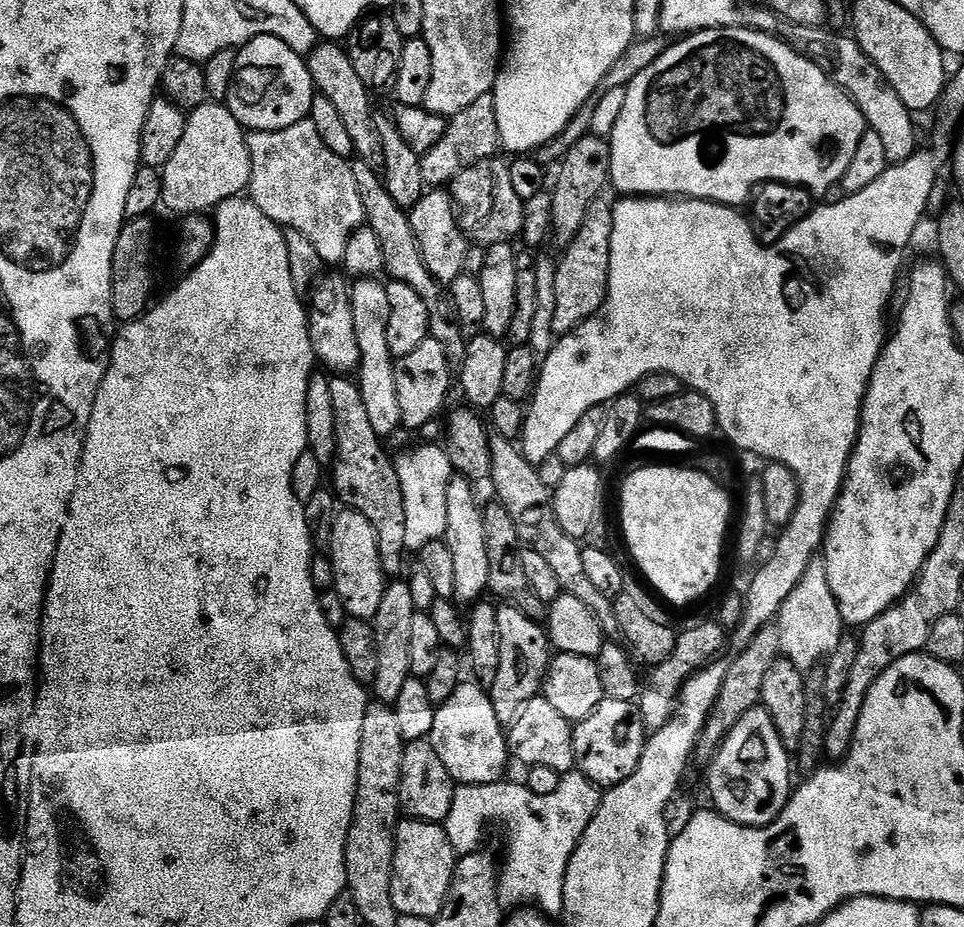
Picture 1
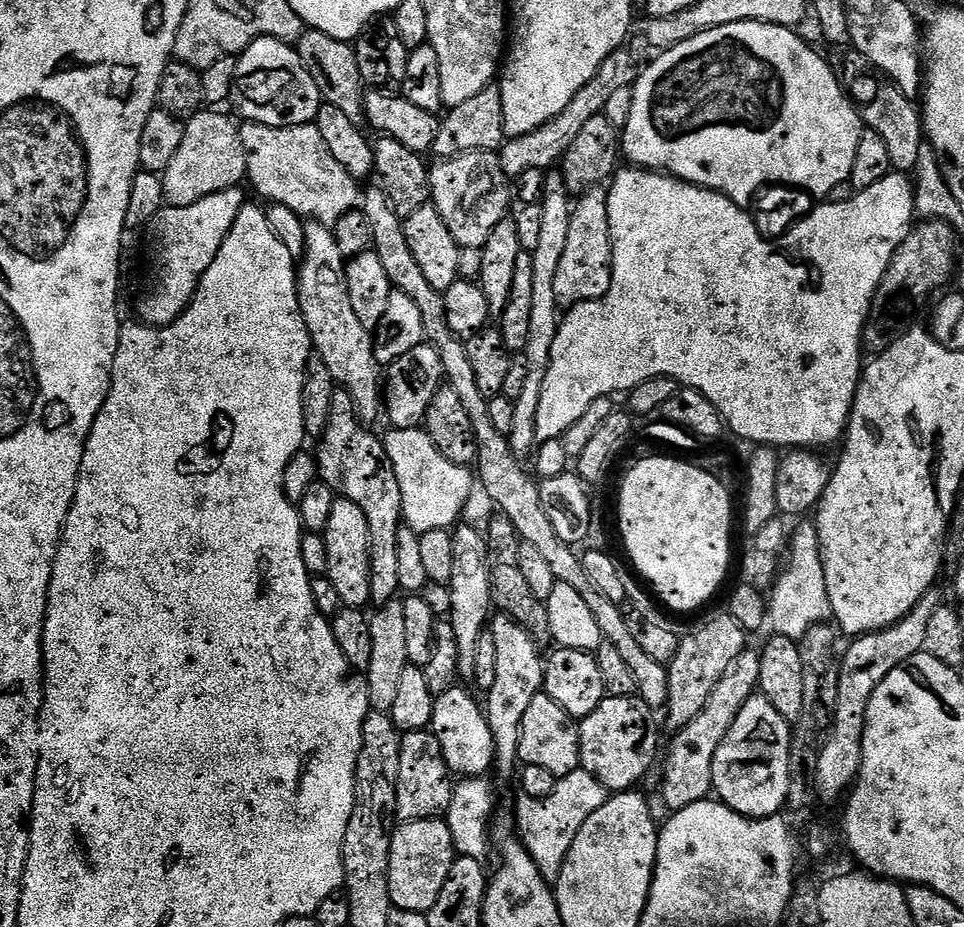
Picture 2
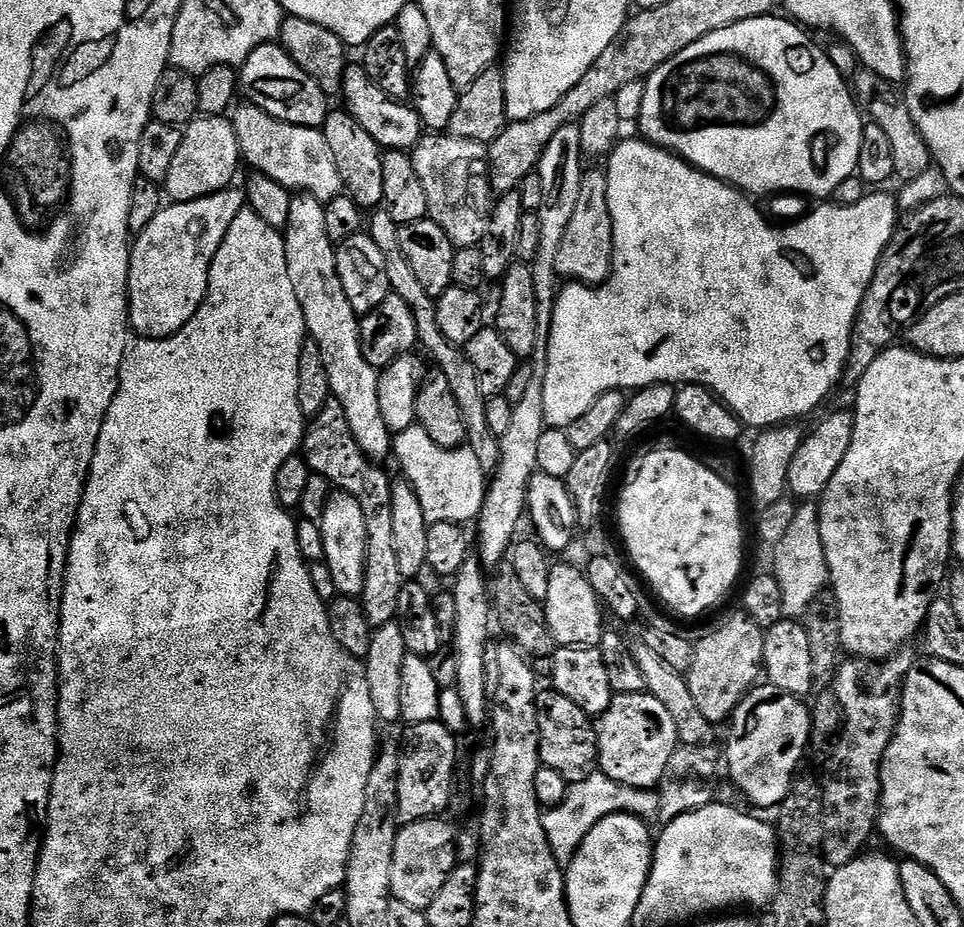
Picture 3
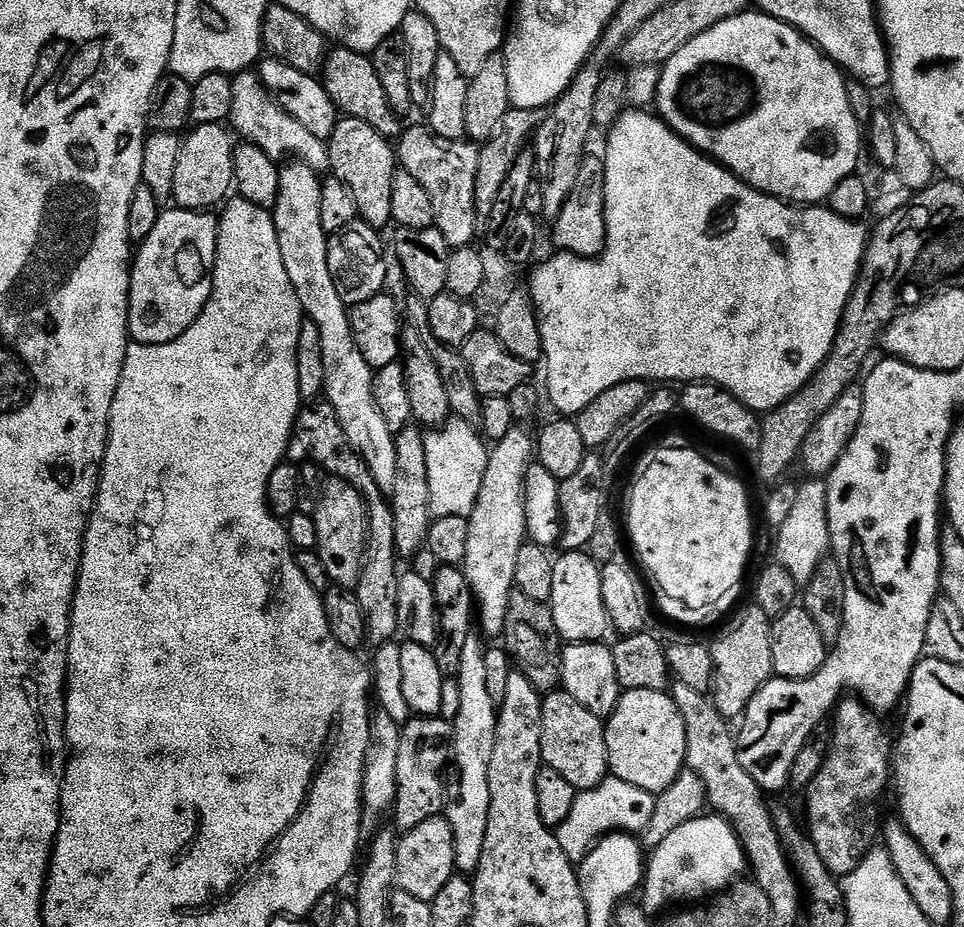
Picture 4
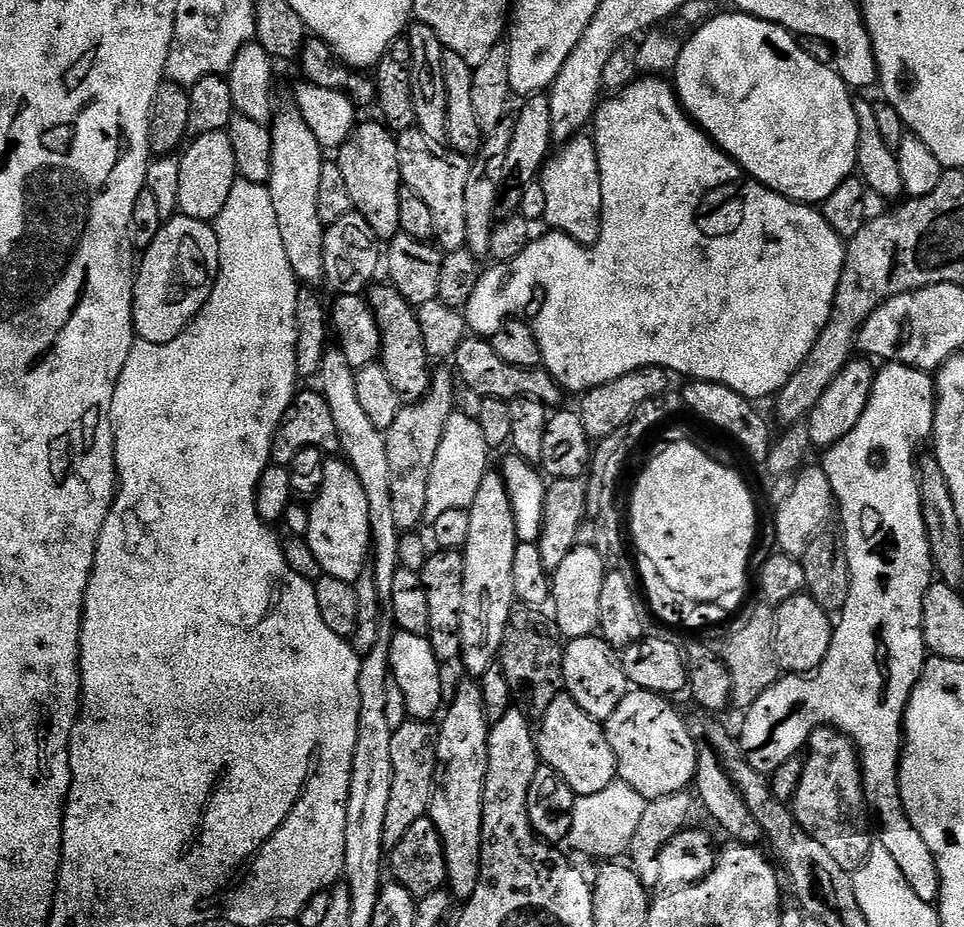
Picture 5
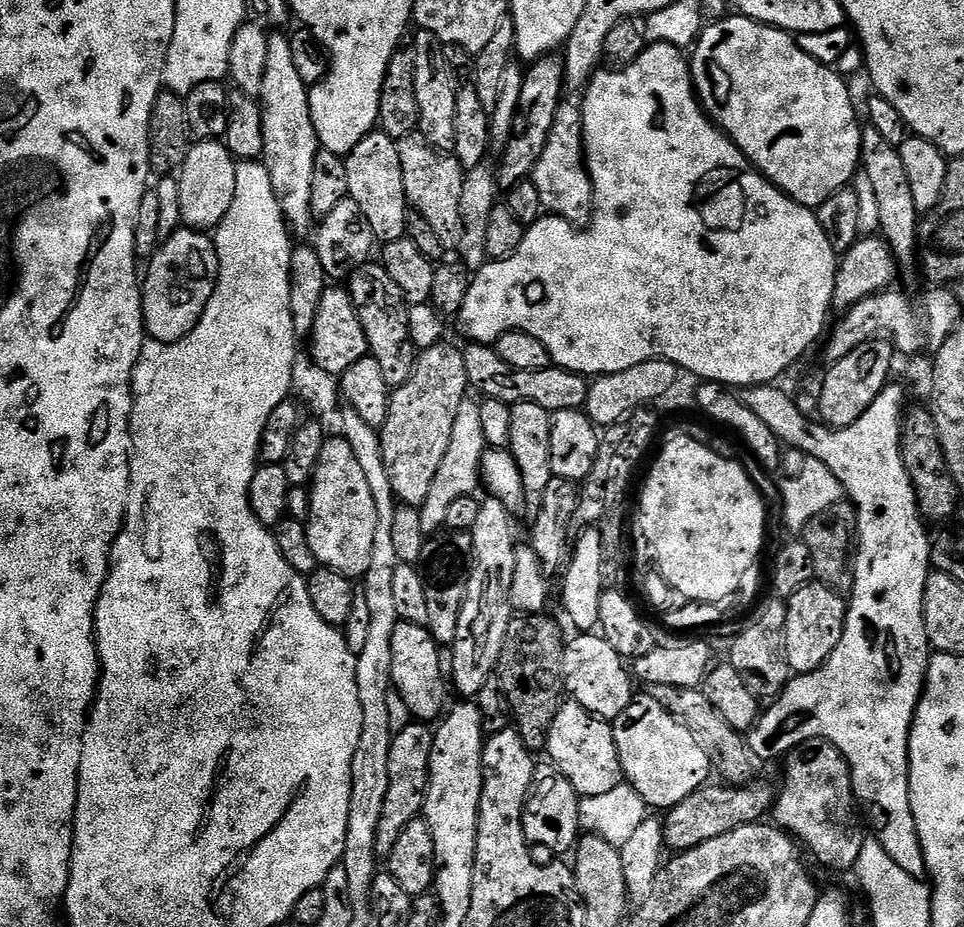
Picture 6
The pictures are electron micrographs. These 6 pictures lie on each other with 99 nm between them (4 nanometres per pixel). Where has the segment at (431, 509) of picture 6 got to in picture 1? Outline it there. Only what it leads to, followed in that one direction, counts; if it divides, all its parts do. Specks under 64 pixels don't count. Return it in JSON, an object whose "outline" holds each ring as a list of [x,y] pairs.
{"outline":[[[436,444],[412,448],[394,460],[398,482],[402,482],[402,502],[406,506],[406,546],[418,550],[426,542],[444,539],[446,534],[446,490],[454,469],[447,451]]]}

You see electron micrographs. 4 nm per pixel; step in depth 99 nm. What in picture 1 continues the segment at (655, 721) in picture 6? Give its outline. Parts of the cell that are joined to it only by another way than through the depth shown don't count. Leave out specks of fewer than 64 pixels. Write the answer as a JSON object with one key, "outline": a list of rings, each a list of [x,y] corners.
{"outline":[[[605,698],[586,719],[575,725],[574,738],[575,771],[580,772],[591,784],[601,790],[607,790],[626,782],[644,753],[646,733],[642,714],[633,701],[618,702]]]}

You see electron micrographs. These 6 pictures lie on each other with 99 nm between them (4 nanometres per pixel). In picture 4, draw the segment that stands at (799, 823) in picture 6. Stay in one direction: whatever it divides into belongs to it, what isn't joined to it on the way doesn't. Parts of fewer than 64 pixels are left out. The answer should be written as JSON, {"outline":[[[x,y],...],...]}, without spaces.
{"outline":[[[844,698],[834,709],[832,724],[832,745],[816,772],[816,777],[808,784],[808,825],[806,831],[812,837],[814,846],[826,862],[826,866],[837,878],[849,876],[862,862],[867,852],[871,852],[877,843],[876,835],[881,835],[880,799],[884,796],[884,787],[890,784],[890,769],[894,764],[894,740],[880,725],[881,717],[873,712],[859,698]]]}

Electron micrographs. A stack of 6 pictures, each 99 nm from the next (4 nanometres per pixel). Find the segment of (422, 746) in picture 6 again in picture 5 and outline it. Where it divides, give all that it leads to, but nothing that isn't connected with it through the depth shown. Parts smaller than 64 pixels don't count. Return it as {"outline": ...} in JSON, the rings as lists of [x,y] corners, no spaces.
{"outline":[[[407,719],[402,726],[394,729],[390,738],[390,762],[394,778],[390,786],[390,802],[386,806],[386,826],[382,826],[382,842],[391,850],[402,842],[406,830],[418,822],[418,818],[429,815],[438,784],[438,738],[440,729],[426,720]]]}

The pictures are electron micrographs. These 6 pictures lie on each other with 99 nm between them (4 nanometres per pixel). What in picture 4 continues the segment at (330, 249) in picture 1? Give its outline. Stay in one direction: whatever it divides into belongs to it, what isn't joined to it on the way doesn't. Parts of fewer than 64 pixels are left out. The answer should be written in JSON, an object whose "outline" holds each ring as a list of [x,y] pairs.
{"outline":[[[255,71],[235,73],[232,76],[232,85],[234,86],[234,106],[230,106],[228,120],[235,135],[241,141],[258,146],[258,150],[265,152],[271,160],[284,162],[289,158],[295,158],[299,163],[310,166],[317,174],[329,171],[327,143],[310,134],[310,130],[302,126],[302,122],[294,119],[265,88]]]}

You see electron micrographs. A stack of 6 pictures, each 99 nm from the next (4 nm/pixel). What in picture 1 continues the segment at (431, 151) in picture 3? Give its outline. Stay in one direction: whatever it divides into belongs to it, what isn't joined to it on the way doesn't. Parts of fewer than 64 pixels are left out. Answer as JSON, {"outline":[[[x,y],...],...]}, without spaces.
{"outline":[[[500,158],[483,160],[458,174],[450,185],[452,202],[460,217],[460,229],[476,246],[507,244],[524,230],[524,202],[510,182],[510,170]]]}

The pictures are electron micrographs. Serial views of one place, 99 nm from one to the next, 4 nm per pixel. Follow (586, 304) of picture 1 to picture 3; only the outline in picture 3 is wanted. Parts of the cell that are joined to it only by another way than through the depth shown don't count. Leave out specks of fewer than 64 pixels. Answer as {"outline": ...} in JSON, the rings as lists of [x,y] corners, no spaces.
{"outline":[[[589,167],[582,178],[582,190],[578,193],[578,203],[570,218],[570,226],[566,226],[566,234],[558,250],[557,277],[568,282],[599,286],[612,275],[613,254],[614,226],[608,201],[608,174],[603,167]]]}

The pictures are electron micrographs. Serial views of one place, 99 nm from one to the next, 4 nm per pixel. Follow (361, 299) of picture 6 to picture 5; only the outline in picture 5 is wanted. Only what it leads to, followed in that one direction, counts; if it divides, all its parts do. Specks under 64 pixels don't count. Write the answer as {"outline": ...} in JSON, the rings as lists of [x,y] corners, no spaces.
{"outline":[[[373,283],[366,292],[368,305],[378,322],[378,330],[382,334],[379,363],[383,364],[386,375],[390,377],[390,382],[394,385],[394,390],[398,390],[398,398],[401,405],[417,404],[432,386],[434,364],[426,354],[426,342],[422,342],[422,329],[418,327],[418,318],[416,317],[414,305],[406,302],[406,298],[402,298],[402,294],[398,294],[398,290],[392,287],[391,283],[380,283]]]}

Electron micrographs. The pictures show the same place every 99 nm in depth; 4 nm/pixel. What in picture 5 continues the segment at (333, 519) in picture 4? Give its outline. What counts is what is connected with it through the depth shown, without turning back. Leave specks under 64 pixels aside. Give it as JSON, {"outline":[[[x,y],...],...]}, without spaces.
{"outline":[[[325,459],[324,469],[326,478],[322,478],[322,490],[310,504],[310,530],[306,539],[325,576],[342,578],[342,582],[355,585],[362,570],[370,564],[370,502],[366,502],[366,490],[362,490],[362,482],[358,482],[358,474],[354,474],[347,460]]]}

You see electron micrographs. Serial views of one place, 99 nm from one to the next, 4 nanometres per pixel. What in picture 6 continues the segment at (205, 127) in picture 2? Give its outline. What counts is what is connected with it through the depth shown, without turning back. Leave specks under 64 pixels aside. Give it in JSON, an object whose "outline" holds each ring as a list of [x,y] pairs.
{"outline":[[[201,140],[193,143],[186,154],[186,162],[178,173],[183,227],[207,233],[209,230],[215,230],[222,218],[226,218],[226,210],[230,210],[234,203],[237,163],[228,145],[220,140]]]}

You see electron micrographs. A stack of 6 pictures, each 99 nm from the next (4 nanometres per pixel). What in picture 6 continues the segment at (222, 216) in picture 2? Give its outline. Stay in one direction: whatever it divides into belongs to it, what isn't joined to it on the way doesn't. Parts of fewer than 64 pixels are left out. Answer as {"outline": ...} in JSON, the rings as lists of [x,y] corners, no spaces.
{"outline":[[[181,226],[157,247],[147,264],[148,273],[145,271],[142,276],[144,331],[159,344],[173,344],[198,326],[214,294],[220,273],[216,244],[211,235]]]}

